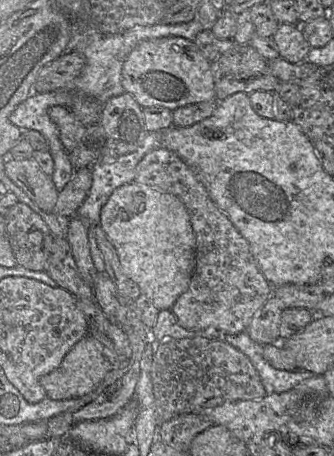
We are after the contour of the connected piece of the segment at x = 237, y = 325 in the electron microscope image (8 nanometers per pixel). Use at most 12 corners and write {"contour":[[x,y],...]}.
{"contour":[[162,147],[134,182],[177,196],[196,263],[171,309],[186,329],[245,331],[274,289],[194,171]]}

